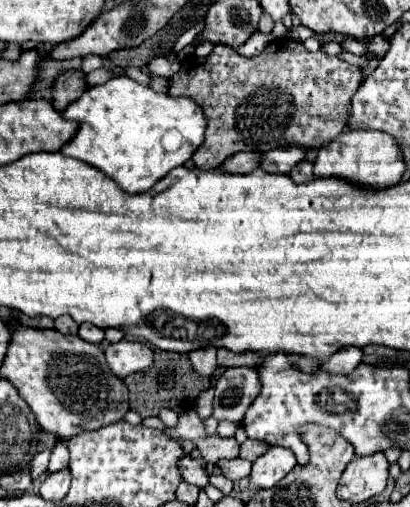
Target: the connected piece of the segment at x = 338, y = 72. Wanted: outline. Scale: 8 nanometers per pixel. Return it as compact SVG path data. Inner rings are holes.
M281 39L281 41L269 43L267 49L265 49L261 55L251 57L251 59L237 55L231 47L225 47L225 45L217 45L217 47L211 51L211 55L209 55L201 65L197 65L197 59L187 59L187 61L181 65L181 69L171 77L171 81L169 81L169 93L171 93L171 95L187 95L187 97L193 97L197 103L201 103L201 107L203 107L203 111L205 111L205 115L207 115L209 125L207 125L207 131L205 131L205 143L203 143L203 145L199 147L199 151L193 155L193 161L195 161L195 165L197 165L199 169L217 169L225 159L229 159L231 155L235 155L235 153L239 153L239 151L261 151L261 153L265 153L265 151L271 151L271 149L277 149L277 147L283 147L283 145L305 145L305 147L309 147L309 149L319 149L319 147L323 147L325 143L333 141L337 135L341 135L341 133L347 131L349 99L351 99L351 95L357 91L357 87L361 85L361 81L363 81L363 73L361 73L361 69L359 69L357 65L349 65L349 63L341 61L339 57L331 57L331 55L327 55L327 53L323 53L323 51L311 53L311 51L307 51L307 49L303 47L303 43L299 43L299 41Z

